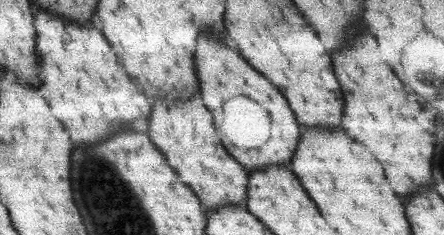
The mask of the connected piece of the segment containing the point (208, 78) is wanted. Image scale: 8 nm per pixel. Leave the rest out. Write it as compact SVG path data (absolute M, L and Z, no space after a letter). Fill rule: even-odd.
M200 35L196 43L194 65L199 83L198 93L213 117L214 129L228 155L247 172L263 169L267 165L290 167L301 131L284 97L274 89L274 85L270 85L270 81L250 69L246 61L226 45L214 43L204 35ZM234 97L242 99L240 111L224 111L224 103Z

